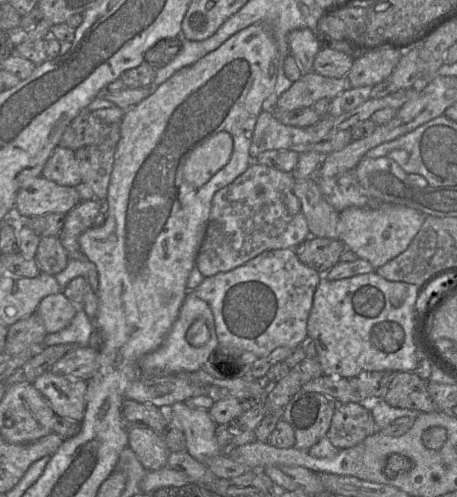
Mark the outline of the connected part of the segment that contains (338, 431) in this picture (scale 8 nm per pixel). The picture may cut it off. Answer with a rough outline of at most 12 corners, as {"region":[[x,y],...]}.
{"region":[[370,403],[337,404],[326,437],[339,450],[376,431]]}

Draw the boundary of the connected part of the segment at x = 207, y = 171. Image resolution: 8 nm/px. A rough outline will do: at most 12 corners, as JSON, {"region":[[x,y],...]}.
{"region":[[217,133],[189,156],[184,180],[203,186],[228,163],[231,135]]}

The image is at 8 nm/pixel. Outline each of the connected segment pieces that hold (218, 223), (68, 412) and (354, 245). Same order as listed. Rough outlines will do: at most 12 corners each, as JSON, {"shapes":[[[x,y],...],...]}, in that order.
{"shapes":[[[252,161],[216,192],[204,278],[310,237],[293,173]],[[48,370],[33,384],[57,416],[81,423],[87,381]],[[397,204],[339,212],[338,240],[377,269],[425,217]]]}

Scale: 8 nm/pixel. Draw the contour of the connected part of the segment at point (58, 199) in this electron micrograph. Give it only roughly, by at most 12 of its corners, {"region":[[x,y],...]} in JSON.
{"region":[[43,176],[25,180],[15,210],[23,218],[67,214],[75,187]]}

